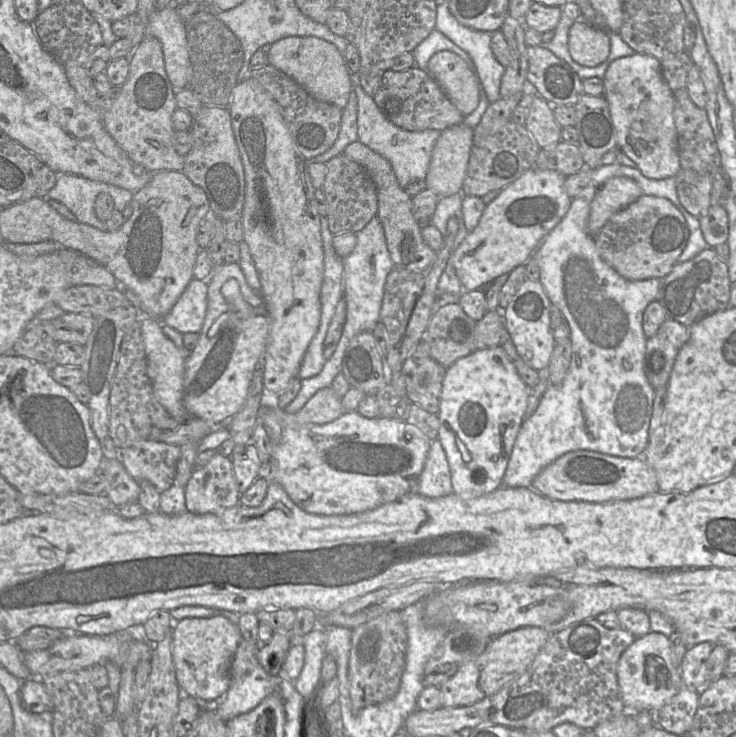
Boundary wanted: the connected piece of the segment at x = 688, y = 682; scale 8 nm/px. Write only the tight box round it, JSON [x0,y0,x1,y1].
[680,642,715,691]

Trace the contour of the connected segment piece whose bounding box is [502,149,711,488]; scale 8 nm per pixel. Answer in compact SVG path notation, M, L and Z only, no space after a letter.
M617 149L616 163L600 165L592 171L589 185L571 200L566 214L545 236L532 255L539 267L539 281L551 304L559 308L569 323L572 356L563 381L559 385L550 384L541 397L536 411L522 422L503 477L503 486L531 487L534 478L545 467L571 451L591 450L613 456L634 458L642 456L648 445L655 389L649 383L644 370L647 337L643 332L642 319L647 305L657 298L661 279L631 281L623 278L603 261L596 246L595 237L587 231L591 202L603 184L613 177L631 178L638 184L644 195L666 198L681 212L688 226L689 238L678 257L678 262L690 260L711 247L704 239L699 218L691 215L680 203L676 192L675 176L649 179L642 175L635 162L619 149Z

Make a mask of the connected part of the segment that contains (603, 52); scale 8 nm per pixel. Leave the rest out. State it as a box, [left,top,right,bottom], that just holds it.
[568,18,609,67]

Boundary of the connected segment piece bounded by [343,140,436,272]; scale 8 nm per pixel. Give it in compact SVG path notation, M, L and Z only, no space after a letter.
M358 140L350 143L343 154L362 165L376 186L378 199L376 216L382 223L393 267L413 272L420 272L430 267L436 258L436 252L422 238L421 230L425 223L420 223L413 216L412 197L399 185L390 162Z

